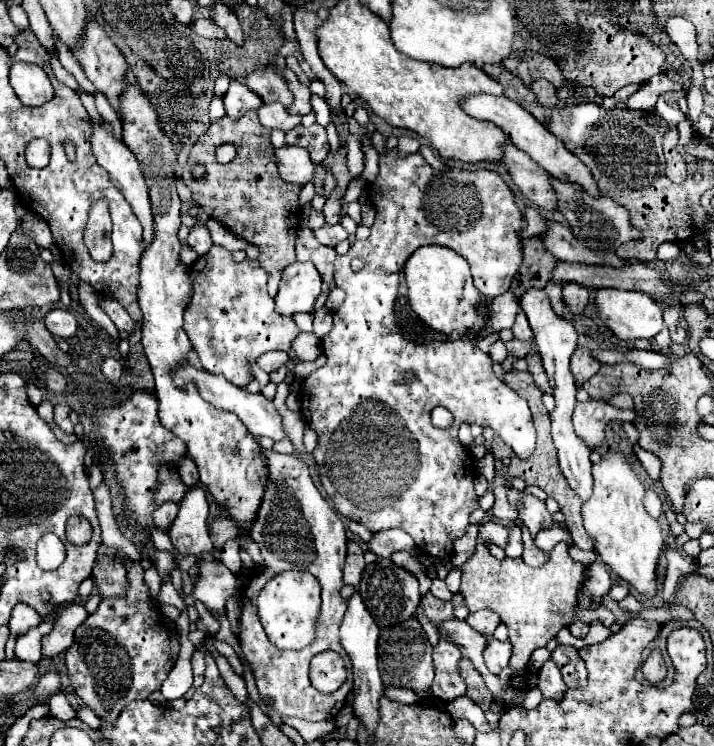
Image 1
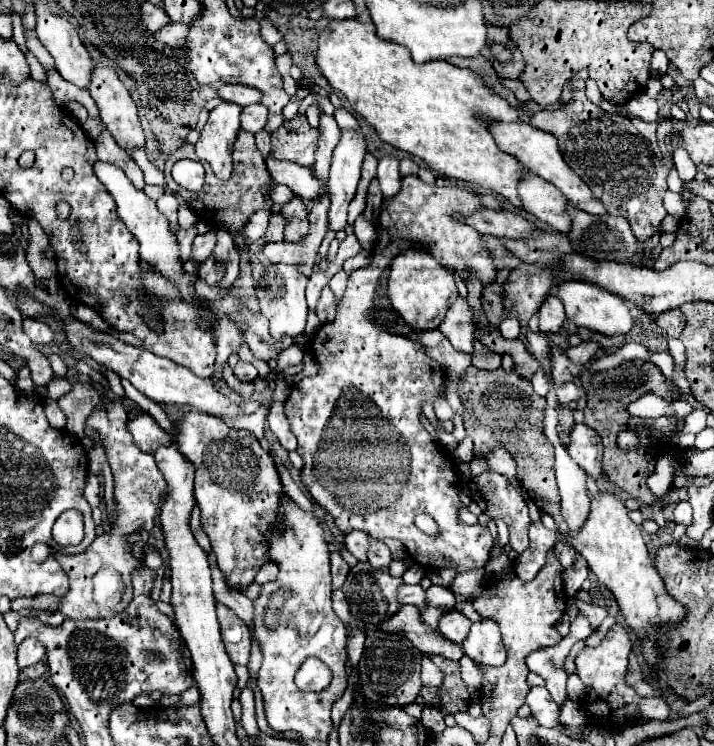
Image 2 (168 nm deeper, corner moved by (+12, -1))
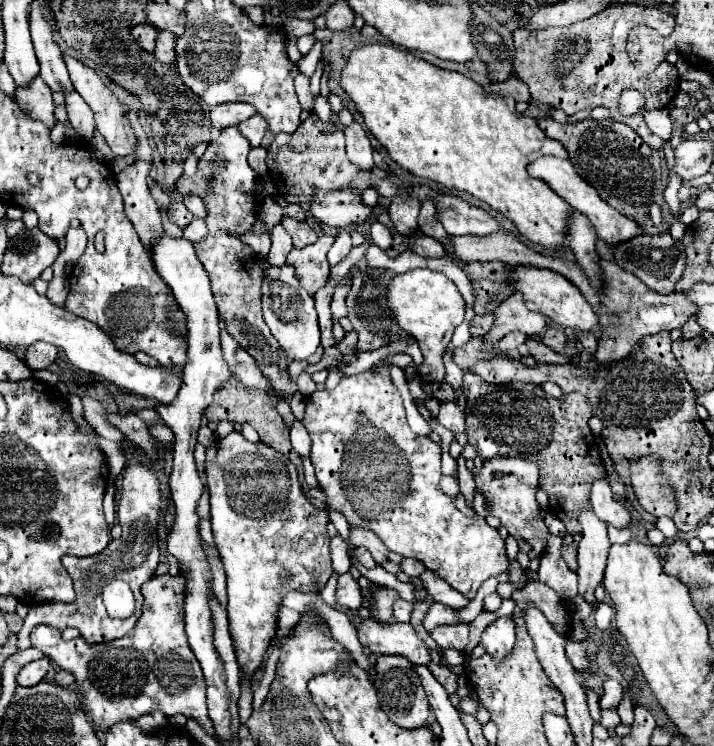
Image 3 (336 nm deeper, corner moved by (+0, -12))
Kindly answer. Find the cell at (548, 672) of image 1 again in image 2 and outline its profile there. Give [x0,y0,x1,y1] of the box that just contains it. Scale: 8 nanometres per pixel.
[526,687,558,727]

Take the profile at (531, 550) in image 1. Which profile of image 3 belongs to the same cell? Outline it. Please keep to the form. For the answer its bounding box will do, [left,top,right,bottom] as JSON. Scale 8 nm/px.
[538,534,578,600]

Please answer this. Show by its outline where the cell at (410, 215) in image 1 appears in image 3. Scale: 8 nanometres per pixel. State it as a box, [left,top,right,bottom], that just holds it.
[304,366,508,600]

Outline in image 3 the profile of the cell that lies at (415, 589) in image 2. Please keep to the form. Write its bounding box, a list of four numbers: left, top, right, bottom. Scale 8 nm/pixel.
[394,600,414,622]

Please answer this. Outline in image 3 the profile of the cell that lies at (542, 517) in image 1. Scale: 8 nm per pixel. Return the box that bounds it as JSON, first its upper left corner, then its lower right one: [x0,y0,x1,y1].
[474,458,548,560]

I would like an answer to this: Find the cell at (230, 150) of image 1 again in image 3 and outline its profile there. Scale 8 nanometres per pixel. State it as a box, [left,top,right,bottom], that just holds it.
[194,126,298,400]

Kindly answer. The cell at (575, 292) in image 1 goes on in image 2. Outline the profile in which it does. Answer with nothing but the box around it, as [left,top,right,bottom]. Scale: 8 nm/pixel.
[540,295,566,333]

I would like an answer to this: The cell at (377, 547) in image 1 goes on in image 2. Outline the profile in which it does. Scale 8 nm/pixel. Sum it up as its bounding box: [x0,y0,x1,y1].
[346,531,370,561]

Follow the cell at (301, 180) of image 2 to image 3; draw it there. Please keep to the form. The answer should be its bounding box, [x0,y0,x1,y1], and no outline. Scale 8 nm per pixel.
[310,190,372,228]

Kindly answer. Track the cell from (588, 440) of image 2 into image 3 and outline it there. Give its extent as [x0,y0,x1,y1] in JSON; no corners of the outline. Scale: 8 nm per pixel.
[590,480,632,530]

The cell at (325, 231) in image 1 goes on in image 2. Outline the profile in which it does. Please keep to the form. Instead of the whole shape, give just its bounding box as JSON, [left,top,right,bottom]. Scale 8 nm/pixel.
[286,219,308,243]

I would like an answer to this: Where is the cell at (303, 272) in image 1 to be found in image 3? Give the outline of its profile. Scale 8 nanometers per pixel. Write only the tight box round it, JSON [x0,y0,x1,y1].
[262,266,320,360]

